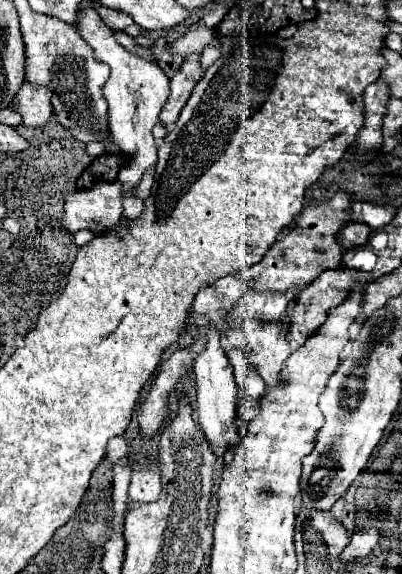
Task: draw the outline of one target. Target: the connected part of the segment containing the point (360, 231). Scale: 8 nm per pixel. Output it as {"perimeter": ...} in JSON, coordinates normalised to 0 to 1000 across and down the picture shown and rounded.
{"perimeter":[[[876,387],[876,390],[861,390],[851,401],[846,401],[846,425],[861,432],[891,432],[891,429],[910,429],[915,425],[915,415],[920,415],[920,404],[925,397],[905,387]]]}

